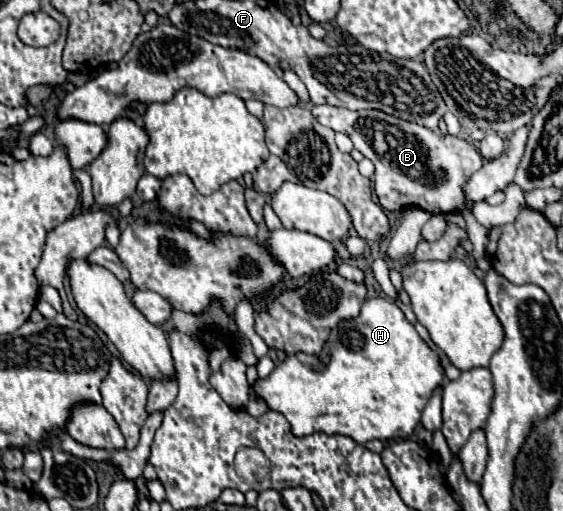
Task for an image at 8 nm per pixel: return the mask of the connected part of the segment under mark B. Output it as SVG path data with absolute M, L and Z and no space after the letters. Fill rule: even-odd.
M313 105L311 113L321 125L349 135L355 149L373 161L375 193L381 207L393 213L399 213L407 205L429 213L459 211L463 207L463 183L483 167L483 157L465 139L451 135L439 139L437 133L417 123L381 111L349 111L331 105Z

